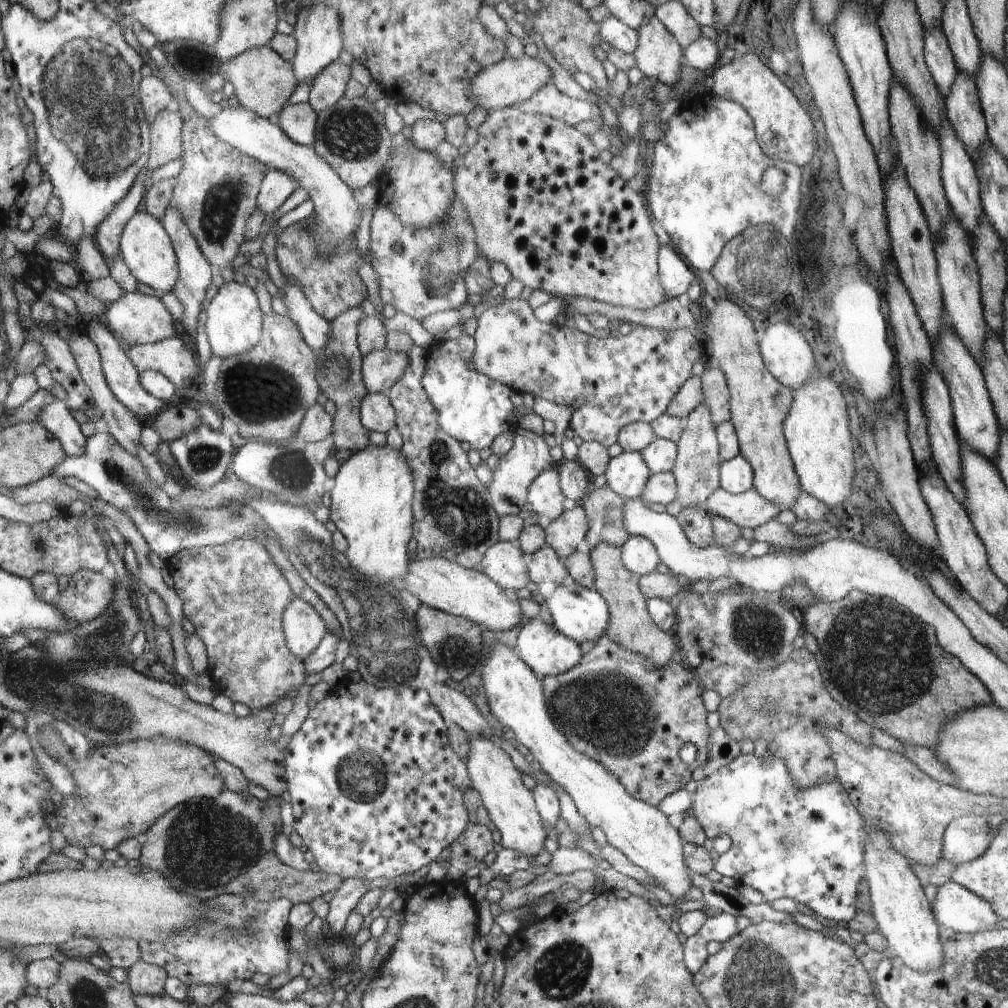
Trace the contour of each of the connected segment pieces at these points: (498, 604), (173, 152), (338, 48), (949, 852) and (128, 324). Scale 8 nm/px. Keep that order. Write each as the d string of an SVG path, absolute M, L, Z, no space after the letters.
M433 557L424 561L418 561L415 558L415 562L410 565L407 576L403 579L403 589L403 594L406 598L414 597L429 608L470 620L470 623L476 624L484 630L487 629L494 632L510 630L520 625L523 616L522 608L519 604L520 600L510 600L505 594L505 590L496 582L493 582L486 574L475 569L462 567L460 564L444 557Z
M174 107L160 112L154 125L150 126L153 136L150 170L160 170L166 164L184 157L185 122Z
M315 3L310 7L300 8L297 17L298 21L293 33L297 42L297 53L291 64L296 74L297 84L302 85L306 81L313 82L320 72L338 60L339 54L344 49L344 42L342 41L341 21L334 8L325 6L323 3Z
M972 815L954 820L946 828L942 857L954 866L972 862L976 856L982 856L992 844L992 833L986 816Z
M126 293L123 298L111 304L104 315L106 324L115 333L115 336L129 345L146 345L158 343L177 337L176 317L170 313L162 296L146 296L146 294Z

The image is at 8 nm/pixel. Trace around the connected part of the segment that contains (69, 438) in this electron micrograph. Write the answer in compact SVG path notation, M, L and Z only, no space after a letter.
M56 400L39 413L38 420L52 432L70 456L84 456L89 438L84 436L78 420L72 416L66 401Z

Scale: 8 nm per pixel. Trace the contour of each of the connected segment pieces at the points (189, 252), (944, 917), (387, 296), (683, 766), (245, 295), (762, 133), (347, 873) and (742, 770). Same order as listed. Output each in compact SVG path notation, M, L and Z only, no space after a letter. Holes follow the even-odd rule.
M171 206L169 209L164 224L172 238L181 271L181 276L175 285L173 294L182 302L185 308L181 321L187 333L191 335L189 340L194 344L198 340L198 334L200 334L200 316L202 316L202 310L204 310L204 305L206 305L208 290L210 290L210 286L214 282L213 267L208 258L202 253L198 245L199 241L194 237L191 227L184 221L183 215L175 207Z
M952 880L939 886L933 911L942 928L960 933L990 930L1000 920L986 900Z
M457 194L453 200L453 206L447 213L447 218L433 228L406 227L398 221L392 211L384 206L379 206L374 210L371 228L368 263L374 269L375 275L378 276L380 298L383 305L392 305L396 309L396 313L405 314L418 321L438 312L450 311L451 309L460 310L460 306L466 302L465 273L480 255L480 250L477 248L473 225L469 222L469 217ZM396 242L402 244L402 252L394 251Z
M604 634L595 641L594 648L586 652L577 667L559 676L544 677L542 684L549 716L556 728L568 738L569 744L612 773L632 797L647 804L656 806L666 796L684 789L690 782L692 770L700 764L704 766L704 760L708 760L706 708L702 704L701 692L694 676L688 667L682 666L679 659L658 671L650 660L628 653ZM688 742L698 749L696 761L692 765L684 763L679 757L679 750Z
M230 281L220 288L218 294L206 310L206 333L213 350L213 355L220 359L230 359L252 350L261 343L260 326L262 326L262 312L258 308L258 300L254 290L246 283Z
M746 54L733 61L723 61L722 66L712 74L709 92L719 98L726 98L741 105L756 126L756 140L769 157L782 160L798 167L813 159L816 146L816 132L812 118L800 106L796 94L774 76L774 72L764 64L760 57Z
M365 681L350 682L350 684L336 683L326 698L318 702L301 728L292 736L288 746L283 750L285 764L285 780L288 782L288 794L292 803L294 815L293 830L300 836L302 846L307 856L315 862L324 873L338 876L342 880L363 879L373 881L376 878L395 878L420 870L430 865L432 860L446 848L444 838L448 836L448 846L456 841L456 838L465 830L468 822L468 812L464 803L464 796L468 791L468 768L464 762L454 756L448 744L446 724L442 716L430 701L429 694L424 690L410 689L408 686L379 688L376 685L367 684Z
M740 754L736 756L732 762L726 764L726 766L718 767L714 772L707 773L707 777L698 783L698 788L696 792L692 794L691 808L694 813L695 820L700 824L702 830L704 830L705 836L707 838L717 839L726 834L730 837L732 841L732 846L727 856L723 856L719 861L717 861L717 870L720 871L720 876L722 876L726 881L731 884L748 885L754 890L760 892L764 895L768 904L779 899L789 899L796 904L805 904L810 907L810 910L820 916L822 920L835 921L836 924L845 925L850 923L856 916L857 911L857 887L860 881L860 868L862 868L862 862L865 862L865 845L867 844L867 834L863 827L863 818L861 814L857 812L856 806L852 804L849 800L849 794L840 782L836 780L832 783L822 784L820 787L816 786L810 789L798 789L791 780L789 776L788 769L780 761L774 757L770 757L768 754L762 758L757 758L753 754Z

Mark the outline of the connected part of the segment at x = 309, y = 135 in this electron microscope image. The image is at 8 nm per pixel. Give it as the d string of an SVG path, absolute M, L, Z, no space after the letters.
M309 102L286 105L276 123L297 144L313 147L317 140L317 114Z

